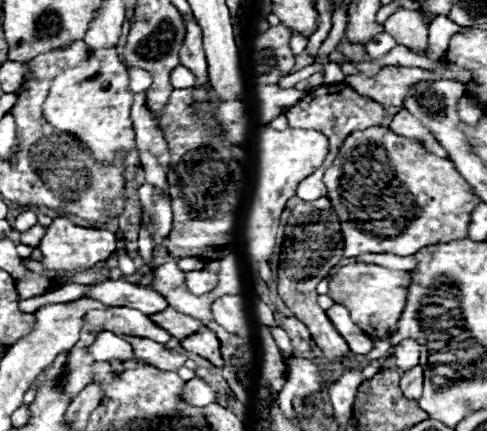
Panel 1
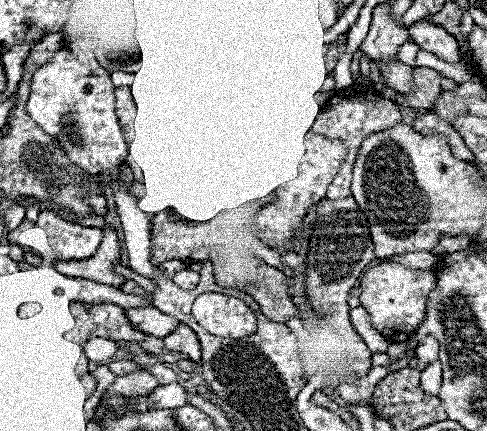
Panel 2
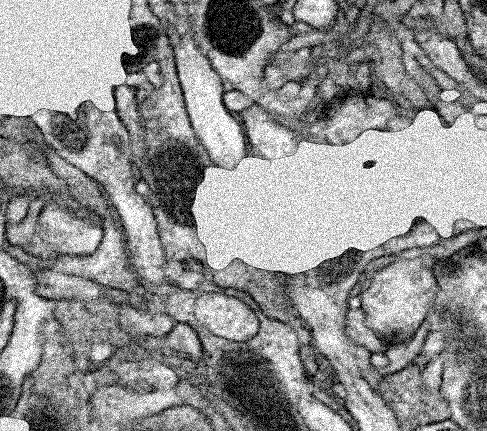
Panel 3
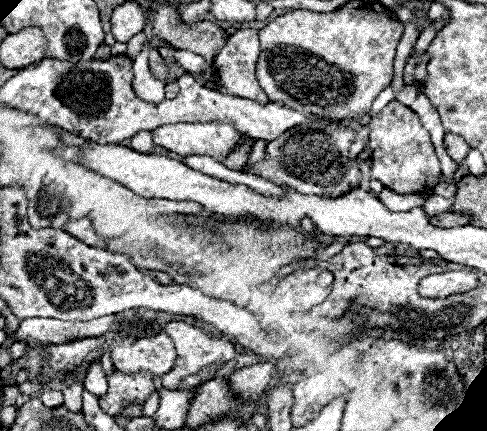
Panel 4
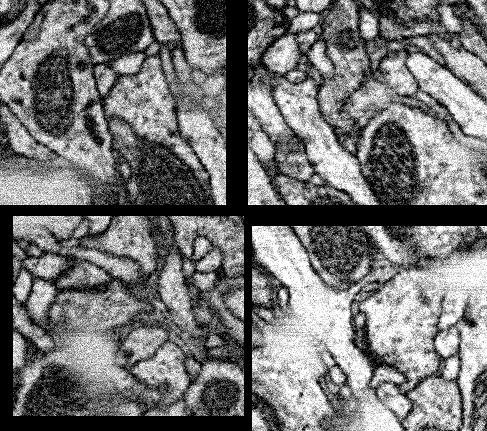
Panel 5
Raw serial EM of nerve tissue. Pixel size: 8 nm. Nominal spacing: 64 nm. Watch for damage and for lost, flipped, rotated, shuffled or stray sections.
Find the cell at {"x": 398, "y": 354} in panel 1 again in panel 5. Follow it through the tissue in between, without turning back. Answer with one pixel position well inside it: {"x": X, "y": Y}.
{"x": 447, "y": 342}

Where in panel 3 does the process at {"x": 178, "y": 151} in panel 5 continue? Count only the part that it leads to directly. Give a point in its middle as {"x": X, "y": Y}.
{"x": 168, "y": 110}

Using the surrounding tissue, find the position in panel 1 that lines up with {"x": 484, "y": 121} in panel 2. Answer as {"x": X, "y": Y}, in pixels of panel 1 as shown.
{"x": 467, "y": 120}

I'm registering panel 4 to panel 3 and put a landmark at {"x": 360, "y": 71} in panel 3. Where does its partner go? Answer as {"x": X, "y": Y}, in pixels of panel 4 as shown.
{"x": 205, "y": 26}

